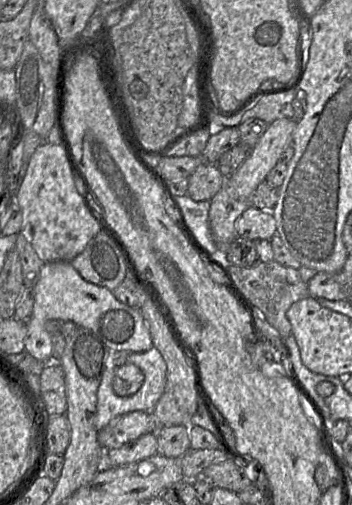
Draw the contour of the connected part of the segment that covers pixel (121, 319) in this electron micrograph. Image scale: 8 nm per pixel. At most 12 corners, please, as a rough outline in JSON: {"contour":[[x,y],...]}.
{"contour":[[45,262],[24,350],[52,363],[50,320],[71,321],[113,352],[153,347],[140,309]]}

